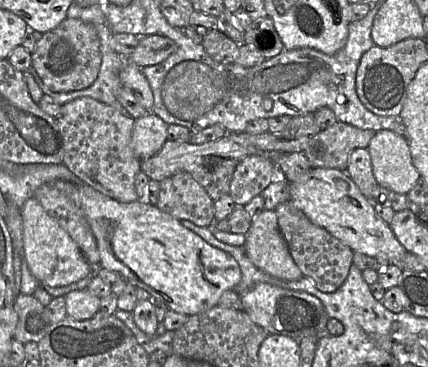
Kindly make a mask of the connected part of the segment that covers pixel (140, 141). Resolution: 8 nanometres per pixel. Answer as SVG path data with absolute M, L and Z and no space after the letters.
M153 113L135 119L131 145L140 161L146 160L160 151L167 141L167 127L162 119Z

